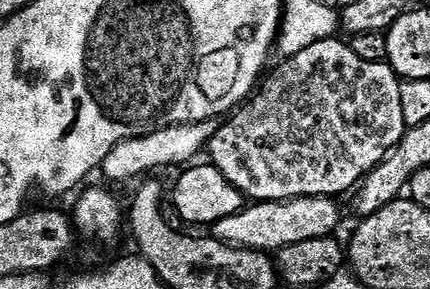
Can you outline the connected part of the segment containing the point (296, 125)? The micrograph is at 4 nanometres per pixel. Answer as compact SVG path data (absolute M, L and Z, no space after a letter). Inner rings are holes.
M335 38L323 39L318 43L309 42L307 46L303 47L300 55L289 54L289 59L281 67L274 68L275 66L273 66L271 68L272 76L270 76L270 71L259 90L227 120L229 123L225 125L224 131L217 130L213 134L211 142L208 143L206 151L207 154L212 154L211 166L219 169L226 177L226 181L230 181L230 185L234 185L249 200L274 203L286 199L340 197L343 191L350 190L349 192L351 192L364 176L369 175L383 159L388 158L393 149L402 141L406 124L402 117L402 89L400 88L402 80L400 76L388 66L387 62L362 61L362 57L358 57L358 53L354 53L347 42L336 42Z

